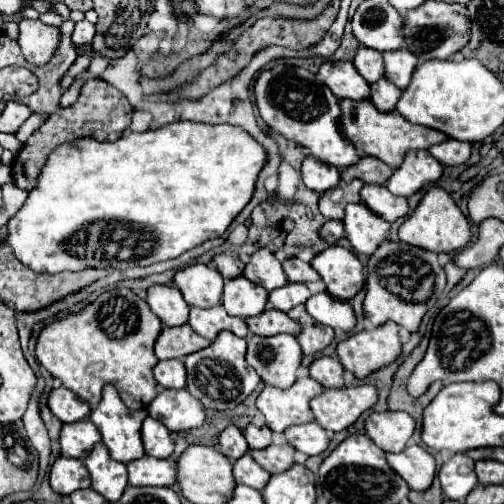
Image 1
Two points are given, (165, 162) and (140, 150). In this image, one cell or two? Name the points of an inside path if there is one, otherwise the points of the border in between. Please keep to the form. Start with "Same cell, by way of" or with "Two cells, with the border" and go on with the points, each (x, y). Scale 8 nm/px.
Same cell, by way of (153, 151)

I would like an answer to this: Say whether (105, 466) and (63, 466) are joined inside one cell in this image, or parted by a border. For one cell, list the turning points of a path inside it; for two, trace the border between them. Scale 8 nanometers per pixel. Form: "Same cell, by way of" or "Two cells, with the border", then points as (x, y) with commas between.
Two cells, with the border (83, 460), (83, 464), (86, 466), (87, 469), (88, 479), (91, 481), (91, 488)

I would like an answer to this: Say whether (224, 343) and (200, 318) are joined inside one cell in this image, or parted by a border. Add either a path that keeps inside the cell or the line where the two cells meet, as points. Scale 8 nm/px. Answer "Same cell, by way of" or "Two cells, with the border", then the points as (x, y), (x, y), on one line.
Two cells, with the border (211, 342), (218, 336), (218, 333), (225, 330), (231, 331), (234, 335), (238, 335), (238, 337), (247, 338)

